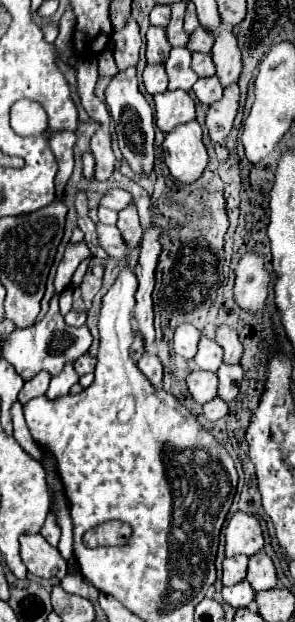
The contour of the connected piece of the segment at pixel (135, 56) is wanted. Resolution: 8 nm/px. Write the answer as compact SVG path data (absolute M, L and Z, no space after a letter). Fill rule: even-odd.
M129 16L125 26L117 32L113 32L115 42L115 62L117 68L125 68L129 64L137 66L139 60L139 48L141 48L141 36L139 36L139 24Z

